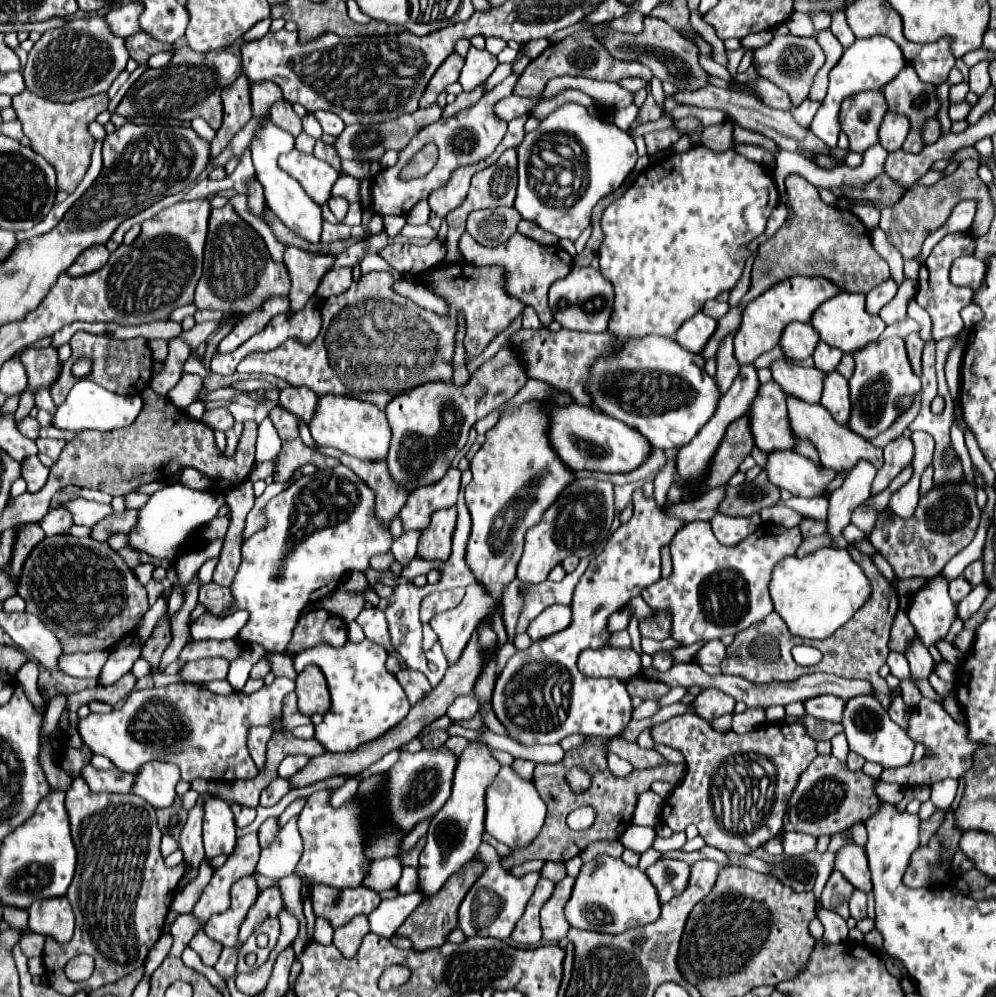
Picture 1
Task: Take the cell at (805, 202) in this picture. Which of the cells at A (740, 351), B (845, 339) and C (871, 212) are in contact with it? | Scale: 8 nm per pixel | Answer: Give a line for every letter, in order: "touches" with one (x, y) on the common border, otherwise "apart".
A: touches (798, 275)
B: touches (855, 292)
C: touches (860, 219)

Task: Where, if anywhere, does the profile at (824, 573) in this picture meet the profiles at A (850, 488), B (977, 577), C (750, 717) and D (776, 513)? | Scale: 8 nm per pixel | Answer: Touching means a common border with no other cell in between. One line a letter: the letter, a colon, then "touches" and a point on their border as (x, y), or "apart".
A: touches (838, 547)
B: apart
C: apart
D: apart

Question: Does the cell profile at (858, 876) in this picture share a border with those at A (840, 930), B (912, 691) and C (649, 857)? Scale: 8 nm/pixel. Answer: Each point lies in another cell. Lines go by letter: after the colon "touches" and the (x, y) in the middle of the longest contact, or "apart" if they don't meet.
A: apart
B: apart
C: apart

